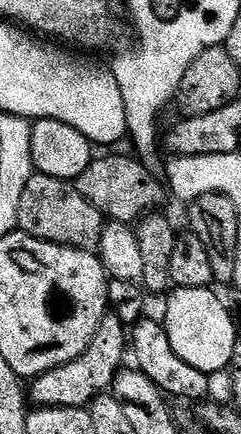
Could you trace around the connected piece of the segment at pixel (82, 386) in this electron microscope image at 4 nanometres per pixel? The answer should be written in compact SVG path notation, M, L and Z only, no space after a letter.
M106 314L103 322L99 322L99 330L95 338L79 354L77 360L67 362L63 366L55 366L55 370L47 370L41 376L32 377L28 385L27 396L34 405L51 408L85 408L94 398L108 393L114 378L121 371L127 360L127 325L119 317Z

